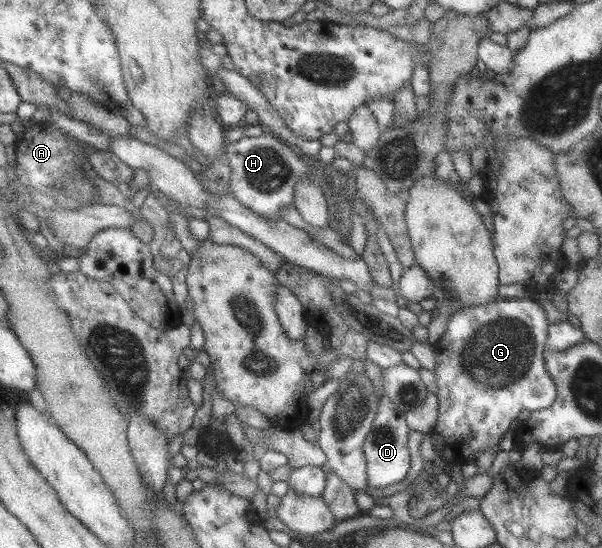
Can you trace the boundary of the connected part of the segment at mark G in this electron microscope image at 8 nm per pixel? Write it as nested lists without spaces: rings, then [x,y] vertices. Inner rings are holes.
[[[526,293],[523,298],[513,297],[511,299],[506,299],[499,297],[494,302],[466,307],[460,311],[455,311],[451,316],[449,316],[447,330],[437,341],[437,344],[434,345],[435,352],[437,352],[436,368],[434,371],[435,377],[437,377],[437,390],[439,390],[439,414],[437,421],[435,421],[433,430],[428,435],[433,438],[433,442],[438,449],[437,452],[440,452],[441,456],[444,456],[445,460],[447,460],[447,468],[450,471],[456,472],[464,463],[475,462],[477,458],[479,458],[479,454],[485,452],[485,450],[489,450],[489,448],[498,452],[500,450],[499,442],[501,442],[503,434],[505,434],[507,430],[513,428],[519,412],[523,412],[523,410],[530,410],[531,412],[549,408],[553,404],[553,401],[557,399],[557,388],[555,382],[551,379],[551,376],[545,367],[543,358],[543,352],[548,348],[549,325],[550,322],[547,320],[541,304],[535,302],[535,300],[531,300],[529,293]]]

